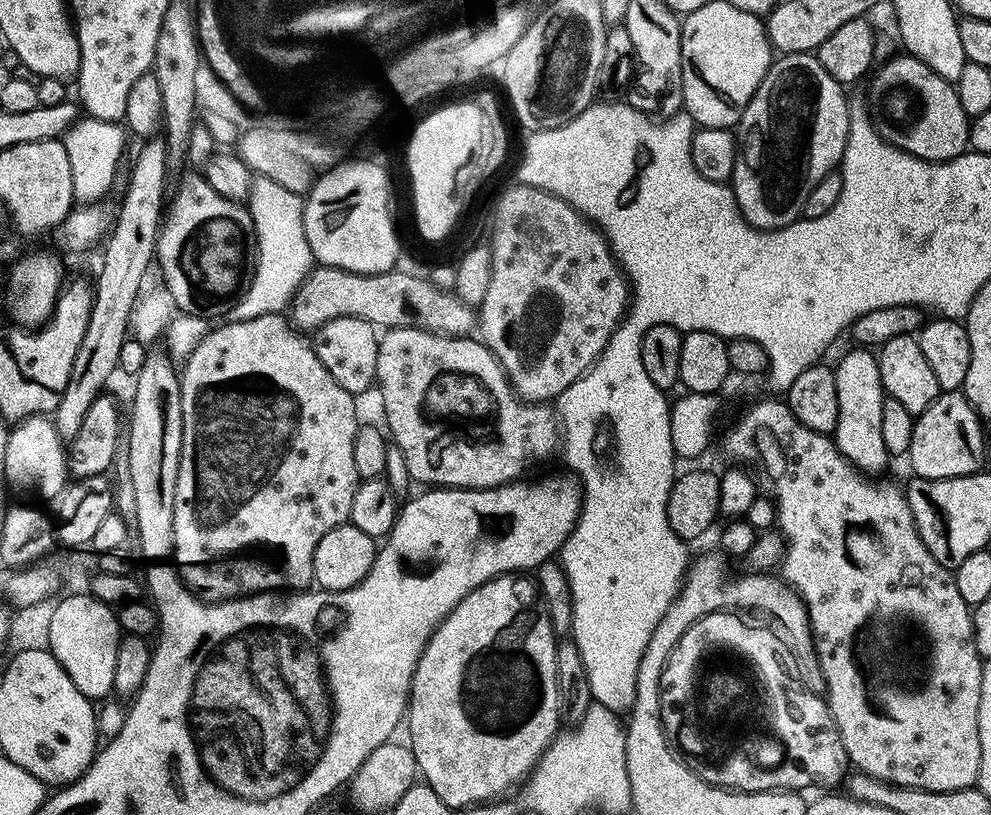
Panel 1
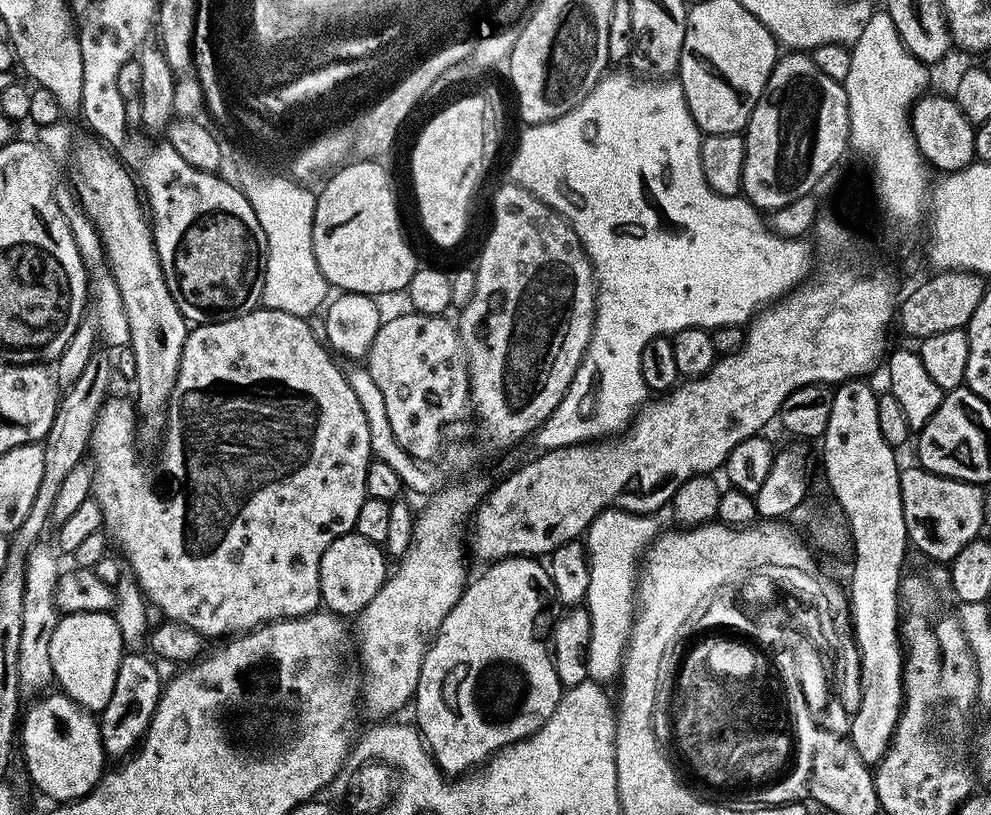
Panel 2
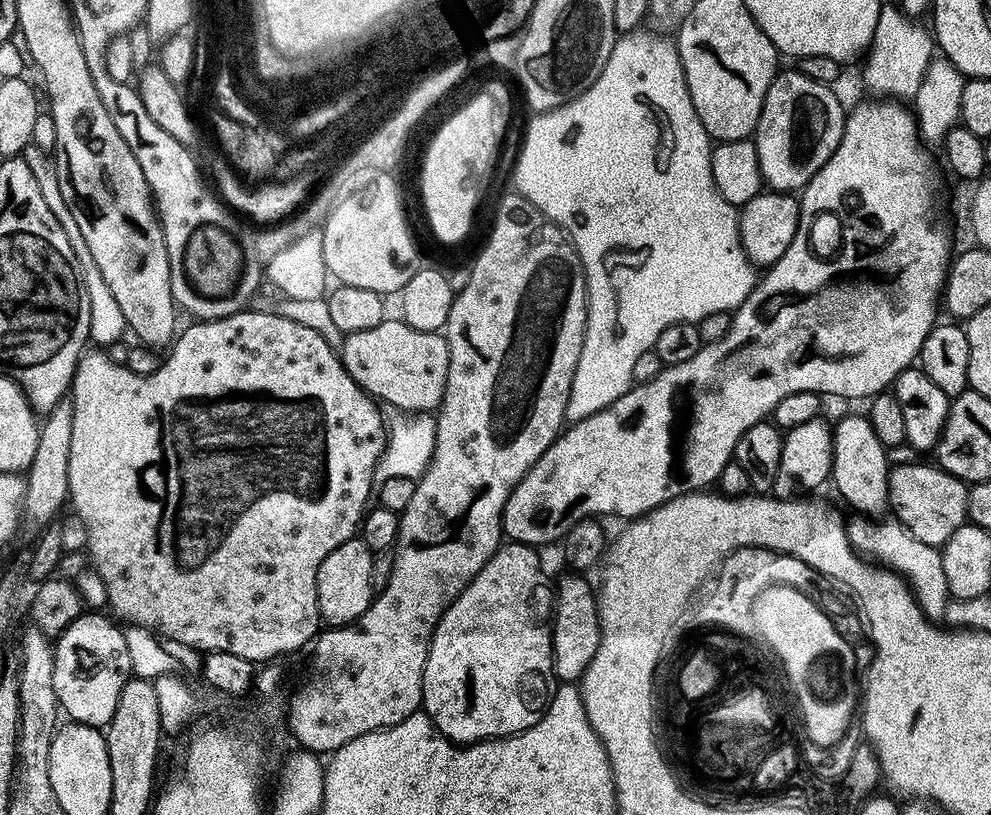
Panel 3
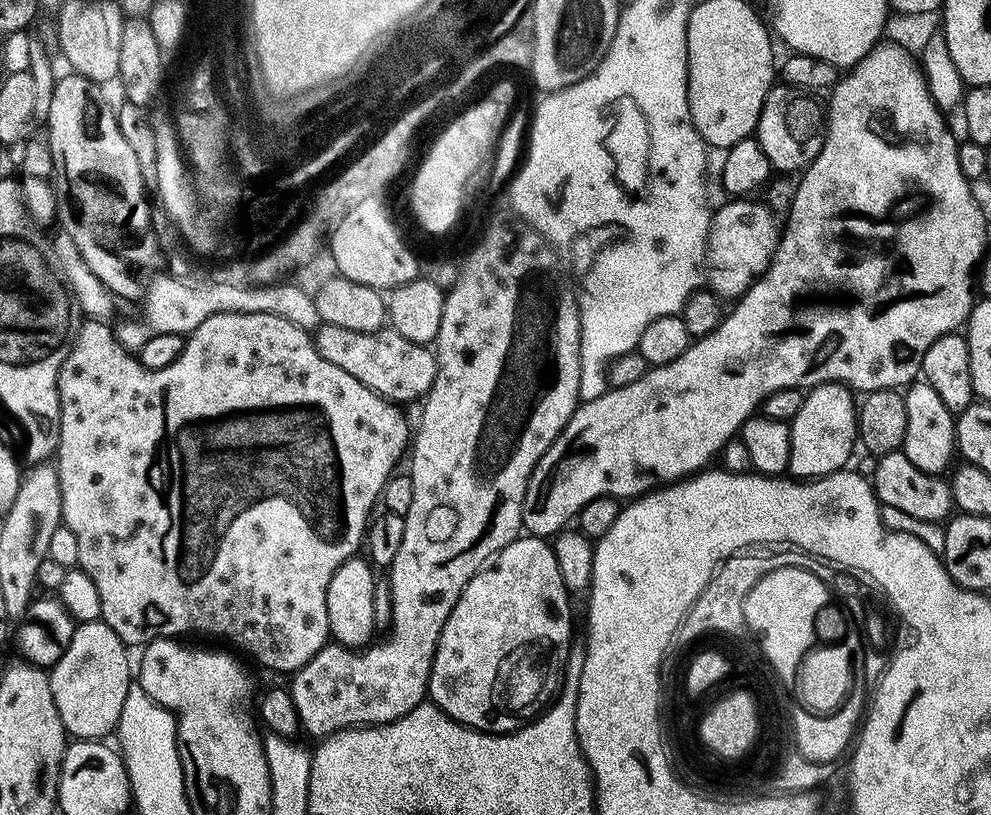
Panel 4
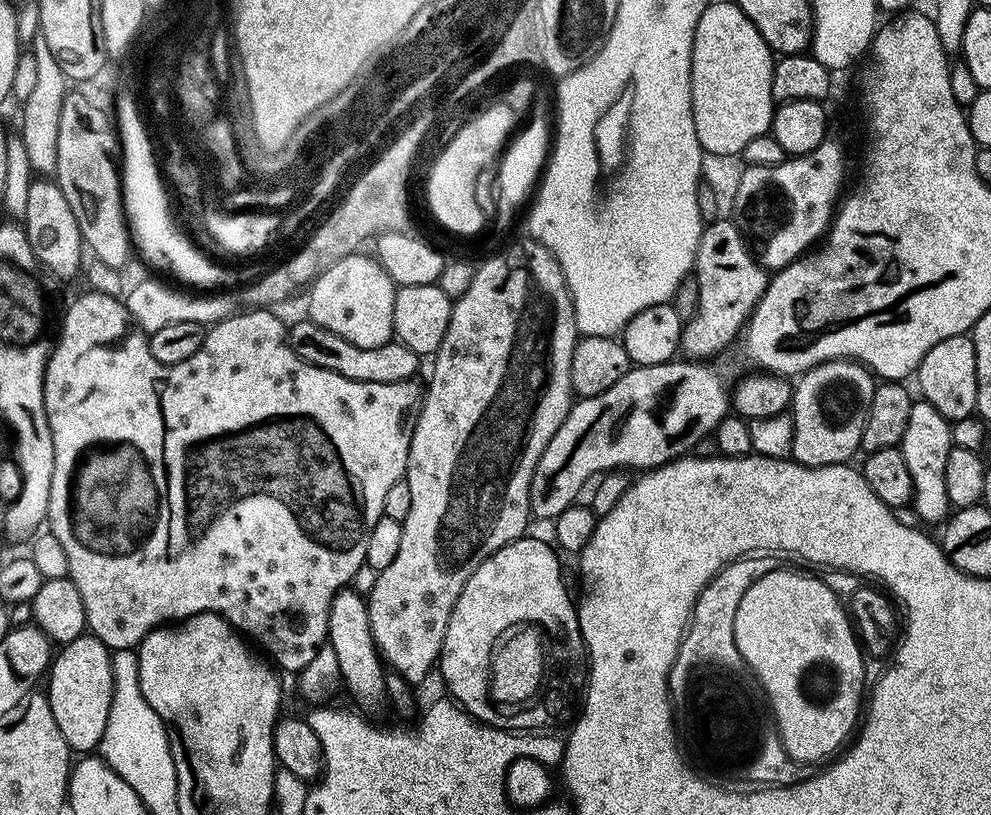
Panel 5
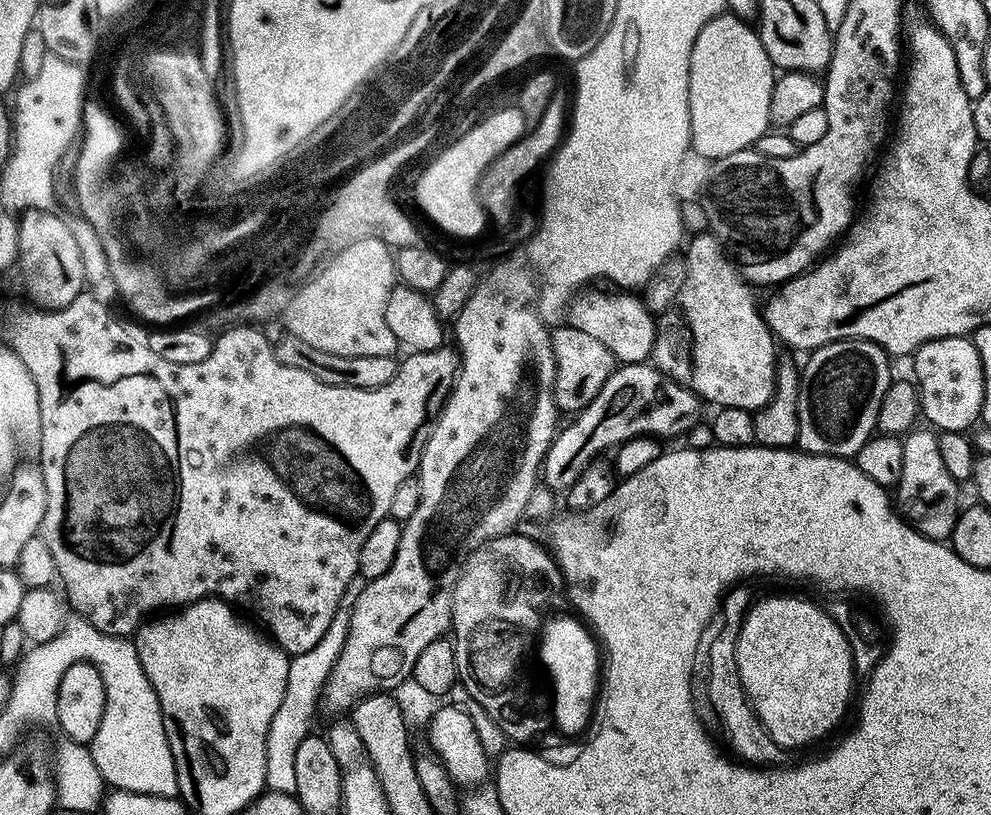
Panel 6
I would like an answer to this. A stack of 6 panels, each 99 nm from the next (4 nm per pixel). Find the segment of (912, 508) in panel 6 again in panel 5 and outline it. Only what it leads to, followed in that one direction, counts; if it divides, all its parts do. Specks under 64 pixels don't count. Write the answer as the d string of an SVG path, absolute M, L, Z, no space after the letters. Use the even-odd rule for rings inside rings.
M923 398L917 399L910 410L910 422L906 425L906 434L899 444L902 458L906 458L906 470L910 470L912 483L911 507L928 524L939 525L947 521L950 505L946 494L946 454L954 446L952 440L953 425L930 402Z

